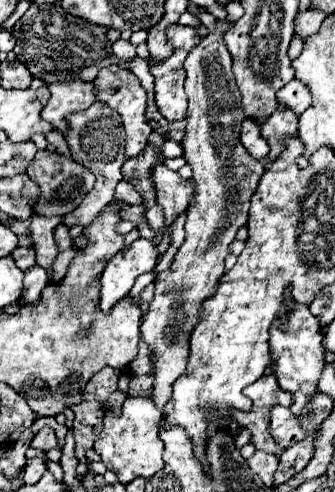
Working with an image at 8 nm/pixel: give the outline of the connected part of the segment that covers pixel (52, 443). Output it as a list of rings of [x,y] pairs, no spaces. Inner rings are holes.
[[[43,427],[37,435],[35,435],[35,439],[33,439],[33,447],[35,449],[41,449],[41,451],[49,451],[49,449],[53,449],[53,447],[57,447],[57,437],[55,437],[55,431],[51,429],[51,427]]]

